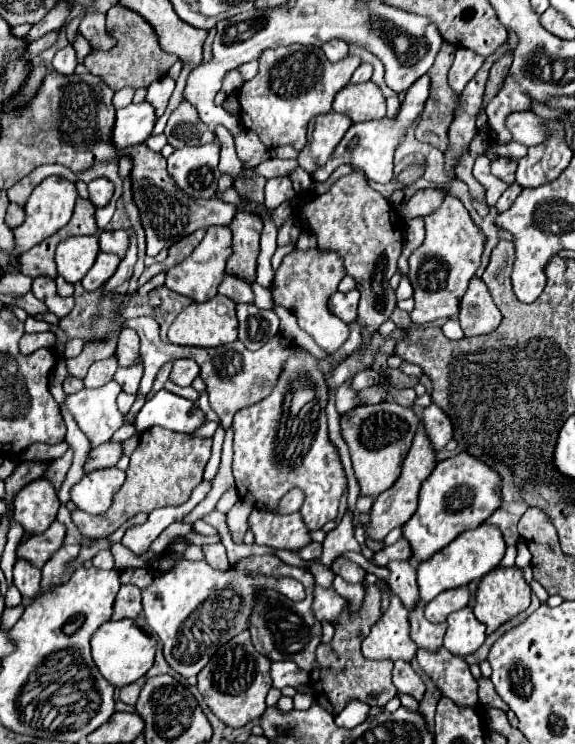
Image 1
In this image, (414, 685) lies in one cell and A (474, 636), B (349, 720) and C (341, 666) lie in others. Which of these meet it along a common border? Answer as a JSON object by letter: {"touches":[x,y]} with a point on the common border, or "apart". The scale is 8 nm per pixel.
{"A":"apart","B":"apart","C":{"touches":[391,680]}}

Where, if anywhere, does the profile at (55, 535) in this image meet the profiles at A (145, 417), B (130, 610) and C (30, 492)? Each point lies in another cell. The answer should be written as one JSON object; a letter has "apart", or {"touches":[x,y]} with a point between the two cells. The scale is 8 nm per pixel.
{"A":"apart","B":"apart","C":{"touches":[44,531]}}

